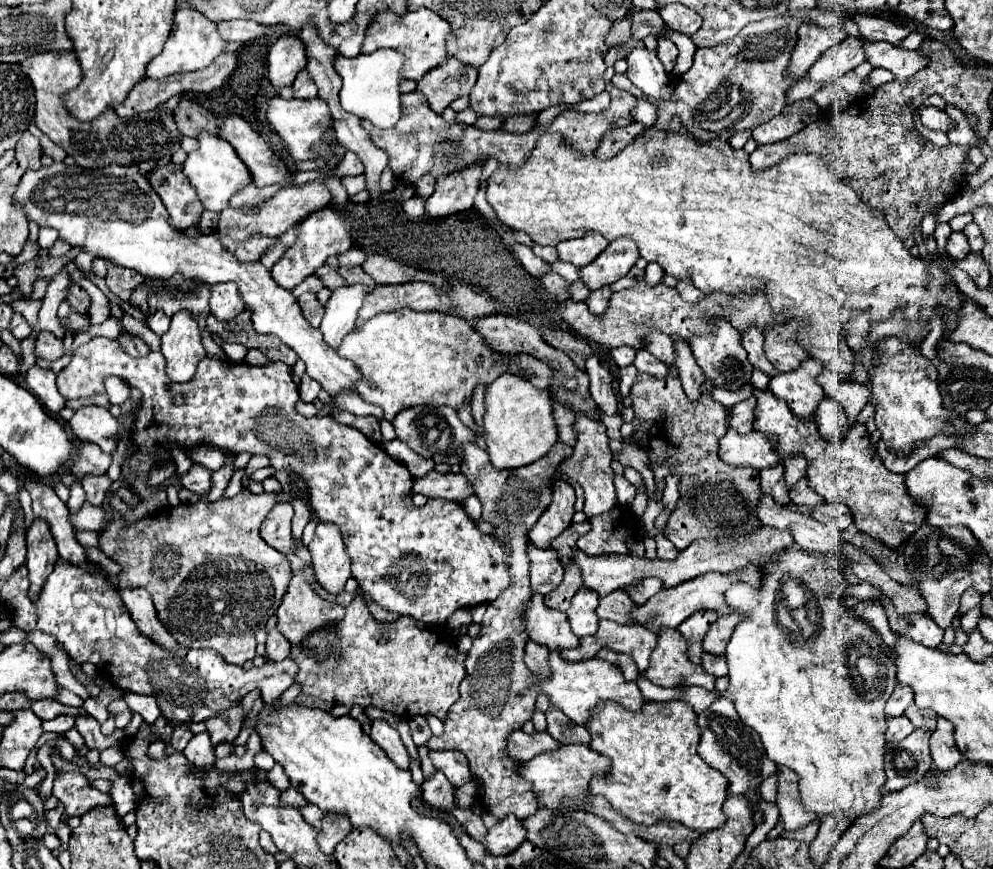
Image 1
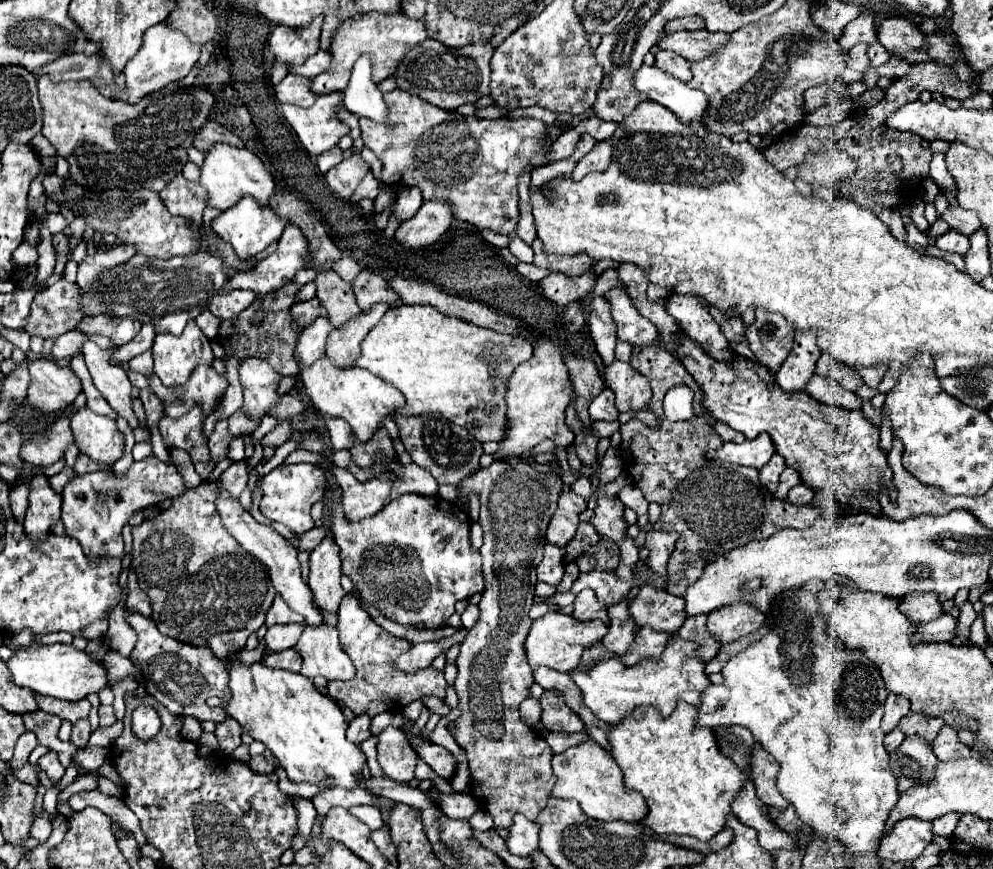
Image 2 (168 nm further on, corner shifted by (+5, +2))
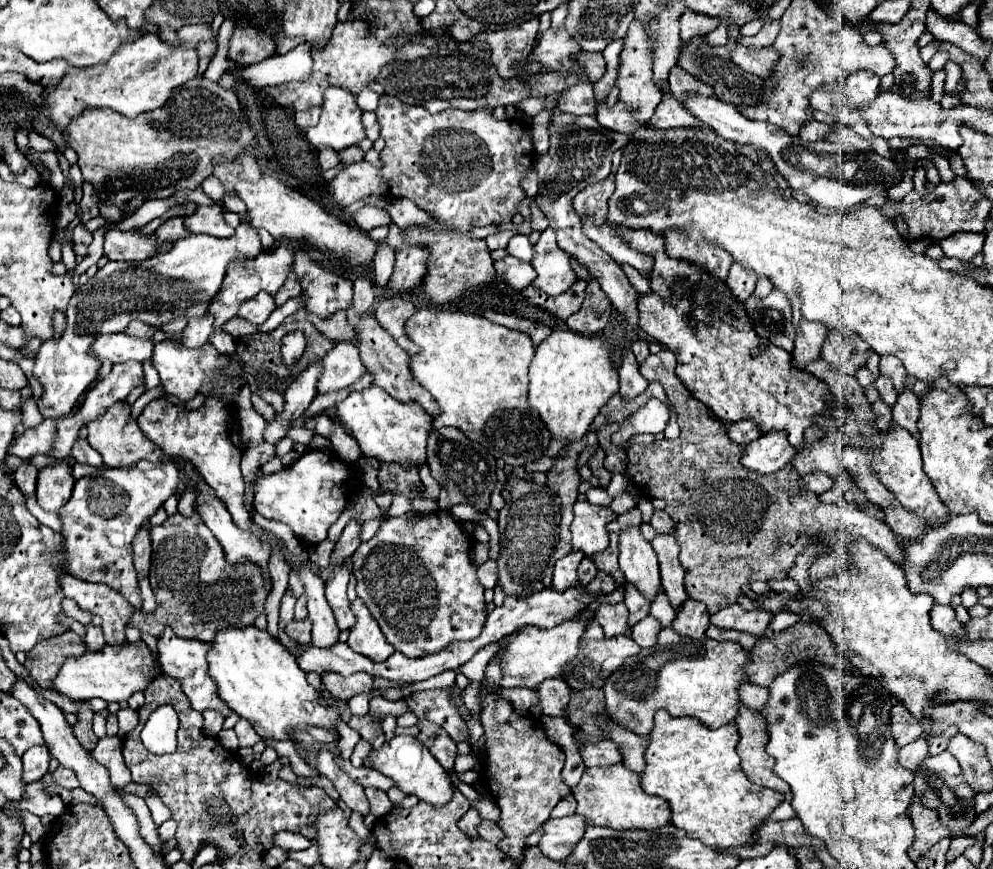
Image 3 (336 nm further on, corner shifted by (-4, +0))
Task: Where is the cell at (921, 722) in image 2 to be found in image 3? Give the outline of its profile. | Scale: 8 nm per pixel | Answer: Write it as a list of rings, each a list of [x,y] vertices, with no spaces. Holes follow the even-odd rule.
[[[948,726],[944,732],[940,732],[940,734],[924,734],[924,738],[926,738],[926,742],[928,742],[928,748],[930,748],[930,754],[934,756],[934,754],[940,754],[940,752],[944,752],[946,748],[948,748],[948,742],[950,742],[950,738],[954,736],[958,732],[958,728],[956,726]]]

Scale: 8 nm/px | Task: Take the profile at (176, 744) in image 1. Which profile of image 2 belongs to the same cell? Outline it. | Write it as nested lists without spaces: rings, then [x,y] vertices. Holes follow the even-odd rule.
[[[193,716],[185,718],[181,734],[185,736],[185,740],[191,740],[191,742],[197,742],[197,740],[201,738],[201,734],[203,734],[203,730],[201,730],[201,722],[199,722],[199,720],[193,720]]]

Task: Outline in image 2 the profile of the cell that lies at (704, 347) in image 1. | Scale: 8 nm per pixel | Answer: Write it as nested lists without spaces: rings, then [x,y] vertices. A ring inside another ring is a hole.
[[[669,294],[665,302],[665,310],[677,320],[689,338],[699,342],[715,360],[731,362],[735,354],[707,308],[709,304],[693,294]]]

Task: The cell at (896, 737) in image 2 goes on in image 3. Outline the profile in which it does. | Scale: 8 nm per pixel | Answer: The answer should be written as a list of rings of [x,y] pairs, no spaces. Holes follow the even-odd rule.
[[[918,738],[900,748],[898,762],[908,770],[916,770],[918,762],[922,762],[922,758],[926,758],[926,756],[928,756],[928,744],[924,738]]]

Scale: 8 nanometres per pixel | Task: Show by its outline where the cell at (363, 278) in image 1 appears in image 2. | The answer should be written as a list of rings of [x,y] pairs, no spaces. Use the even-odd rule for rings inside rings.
[[[361,272],[353,282],[353,292],[361,310],[371,308],[371,304],[397,304],[399,296],[389,288],[389,282],[377,274]]]

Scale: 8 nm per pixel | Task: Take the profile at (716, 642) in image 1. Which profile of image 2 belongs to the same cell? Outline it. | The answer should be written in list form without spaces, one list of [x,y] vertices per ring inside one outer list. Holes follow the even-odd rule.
[[[727,604],[721,612],[711,612],[707,618],[709,632],[723,644],[739,640],[755,632],[765,624],[765,614],[761,618],[759,608],[749,608],[749,604]]]

